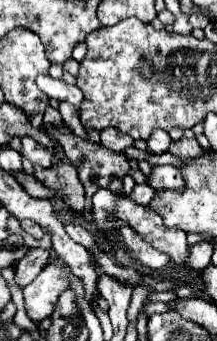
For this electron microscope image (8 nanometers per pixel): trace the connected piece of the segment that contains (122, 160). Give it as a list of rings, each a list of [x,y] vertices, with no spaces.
[[[63,125],[63,127],[47,127],[47,131],[63,145],[63,151],[65,151],[67,159],[75,165],[75,169],[77,169],[77,173],[79,173],[79,179],[81,179],[85,191],[85,219],[87,219],[88,222],[93,222],[91,213],[92,185],[93,187],[111,189],[111,191],[115,191],[115,193],[121,193],[121,179],[131,171],[129,159],[127,159],[123,153],[107,151],[107,149],[101,147],[99,143],[87,143],[85,139],[75,137],[75,135],[67,129],[67,125]]]

